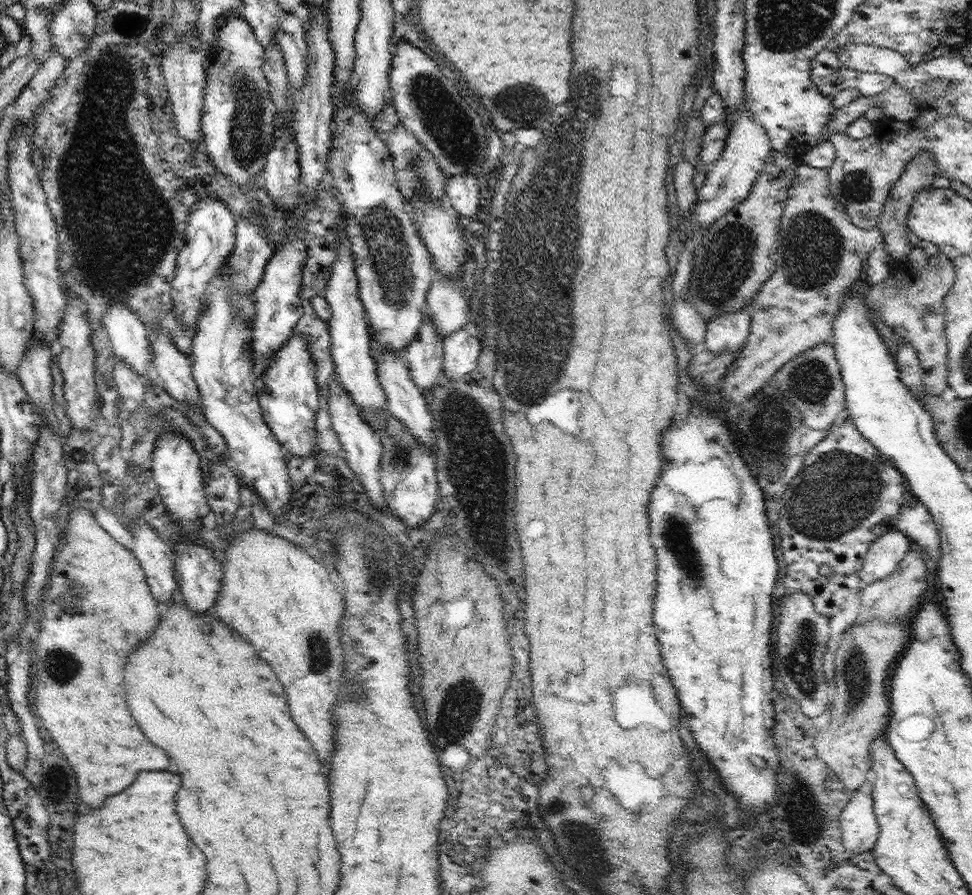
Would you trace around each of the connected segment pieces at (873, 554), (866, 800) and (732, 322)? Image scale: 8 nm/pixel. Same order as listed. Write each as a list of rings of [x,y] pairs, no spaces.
[[[894,528],[872,542],[860,569],[860,580],[870,585],[890,576],[909,552],[909,540],[904,532]]]
[[[869,789],[850,793],[848,804],[840,814],[844,846],[856,854],[875,847],[879,824],[873,812],[873,798]]]
[[[747,305],[743,310],[713,317],[707,324],[705,348],[714,354],[739,351],[750,335],[751,309]]]

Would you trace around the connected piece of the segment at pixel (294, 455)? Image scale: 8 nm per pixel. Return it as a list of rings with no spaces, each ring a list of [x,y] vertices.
[[[294,334],[278,352],[272,356],[265,372],[259,375],[259,405],[267,425],[271,428],[276,440],[286,451],[290,459],[302,460],[304,456],[310,456],[317,446],[317,430],[315,427],[316,413],[319,411],[319,388],[316,382],[316,366],[311,360],[308,346],[301,337]]]

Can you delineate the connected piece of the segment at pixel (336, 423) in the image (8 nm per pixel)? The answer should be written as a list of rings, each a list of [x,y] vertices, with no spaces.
[[[340,380],[330,382],[328,384],[328,410],[330,411],[330,422],[332,429],[337,433],[342,449],[346,453],[346,460],[354,472],[354,476],[358,478],[360,484],[364,486],[370,502],[374,508],[378,508],[380,512],[386,510],[387,502],[384,498],[384,489],[382,489],[382,475],[380,475],[380,456],[382,456],[382,442],[380,436],[373,432],[368,422],[363,419],[358,406],[354,404],[352,396],[342,386]]]

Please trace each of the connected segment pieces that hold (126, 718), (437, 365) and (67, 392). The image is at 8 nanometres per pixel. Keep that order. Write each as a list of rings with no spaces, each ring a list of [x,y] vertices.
[[[88,508],[72,510],[64,540],[64,546],[56,553],[50,567],[50,590],[44,598],[44,608],[40,608],[41,615],[36,626],[40,634],[36,637],[36,708],[46,730],[58,742],[58,748],[64,752],[66,760],[76,772],[78,794],[82,802],[96,810],[108,796],[120,794],[124,788],[128,788],[140,770],[168,768],[168,754],[162,748],[156,748],[132,718],[124,688],[124,666],[130,654],[150,638],[160,622],[160,612],[133,550],[116,542],[98,524]]]
[[[425,316],[417,338],[406,347],[403,360],[414,384],[428,395],[443,374],[444,344],[436,335],[431,319]]]
[[[68,298],[67,308],[59,335],[60,345],[57,352],[60,358],[60,370],[64,379],[64,407],[66,416],[73,428],[82,432],[94,426],[94,396],[97,392],[95,383],[96,352],[91,342],[92,330],[85,318],[85,302],[82,298]]]

